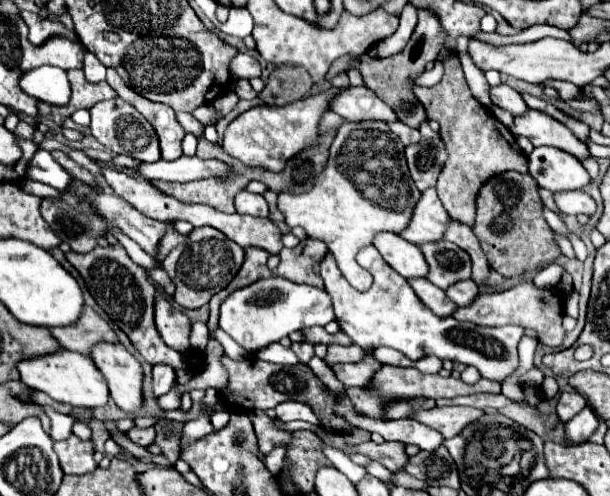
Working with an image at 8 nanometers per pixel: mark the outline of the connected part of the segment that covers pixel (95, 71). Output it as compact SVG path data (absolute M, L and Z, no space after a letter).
M86 52L82 70L86 74L86 80L104 80L104 76L106 76L106 68L98 62L98 58L92 52Z

